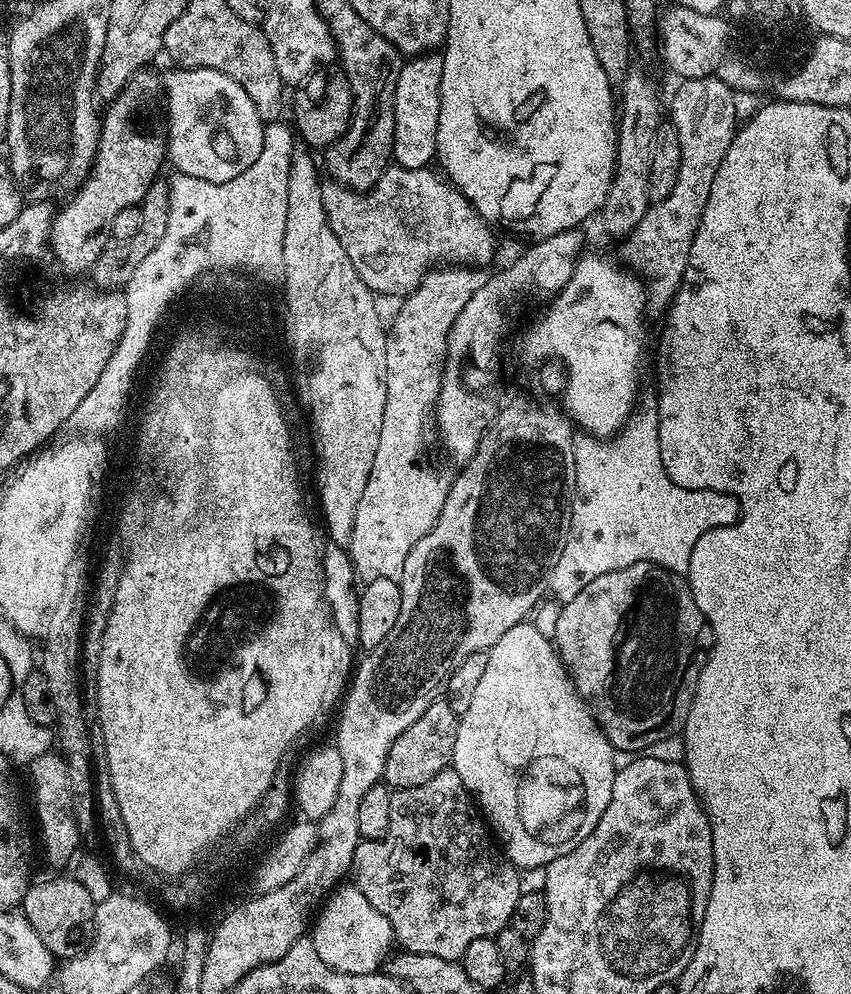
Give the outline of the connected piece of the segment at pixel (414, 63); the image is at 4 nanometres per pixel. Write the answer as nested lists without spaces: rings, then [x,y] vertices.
[[[425,54],[405,59],[396,73],[392,160],[401,168],[427,168],[436,160],[443,65],[443,55]]]

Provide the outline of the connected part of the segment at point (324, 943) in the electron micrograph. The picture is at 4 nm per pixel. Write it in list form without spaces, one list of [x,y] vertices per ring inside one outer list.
[[[354,884],[339,885],[321,905],[315,917],[310,939],[319,958],[340,973],[372,973],[379,971],[394,946],[395,936],[389,919],[371,906]]]

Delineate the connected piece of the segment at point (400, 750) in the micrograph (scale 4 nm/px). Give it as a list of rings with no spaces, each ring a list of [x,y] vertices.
[[[441,698],[431,704],[422,718],[418,718],[418,722],[410,722],[410,726],[406,726],[402,734],[398,734],[394,746],[390,746],[386,754],[383,783],[393,790],[422,786],[422,782],[430,782],[434,774],[449,767],[457,723],[458,713],[448,705],[447,699]]]

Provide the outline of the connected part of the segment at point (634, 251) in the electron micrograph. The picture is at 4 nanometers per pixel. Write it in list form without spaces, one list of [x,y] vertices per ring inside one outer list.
[[[703,76],[684,80],[681,88],[672,96],[670,125],[676,131],[681,144],[681,164],[673,192],[662,202],[649,203],[642,222],[626,237],[627,267],[642,277],[646,285],[646,308],[650,313],[663,313],[676,297],[690,258],[690,246],[694,246],[694,234],[702,222],[706,210],[706,198],[710,198],[710,186],[730,142],[736,136],[737,93],[716,76]]]

